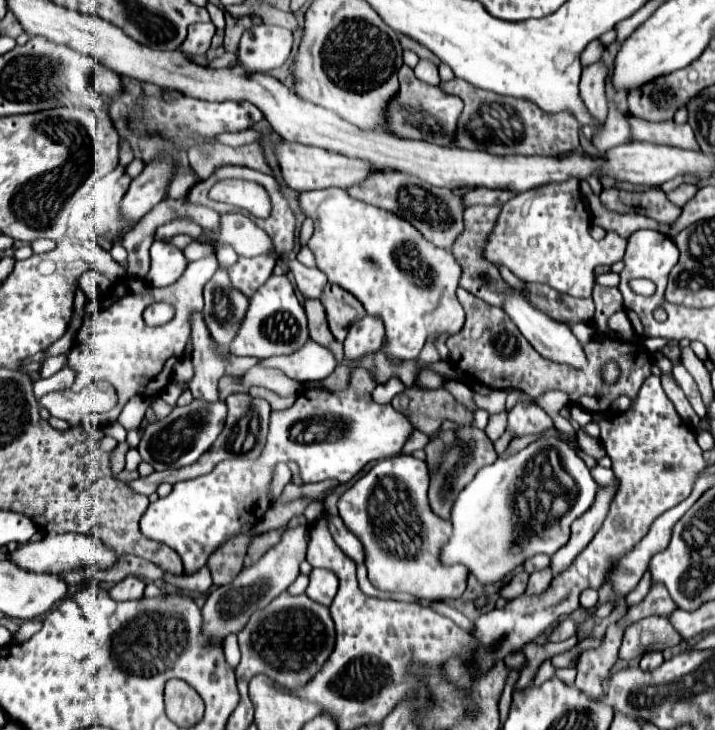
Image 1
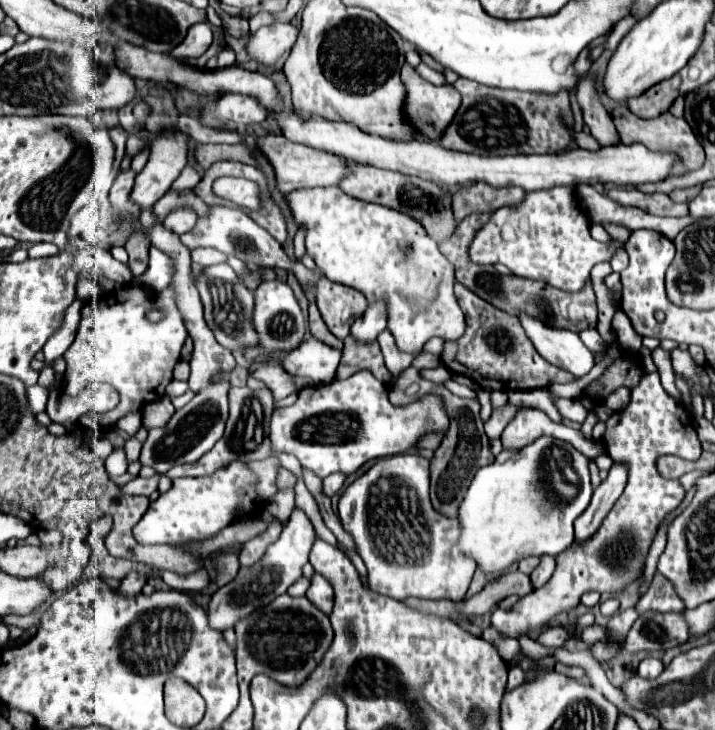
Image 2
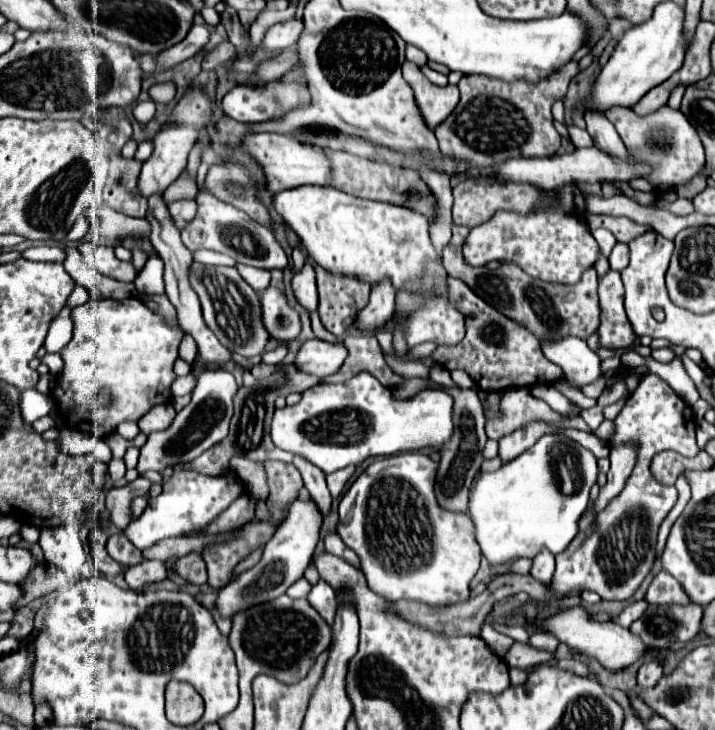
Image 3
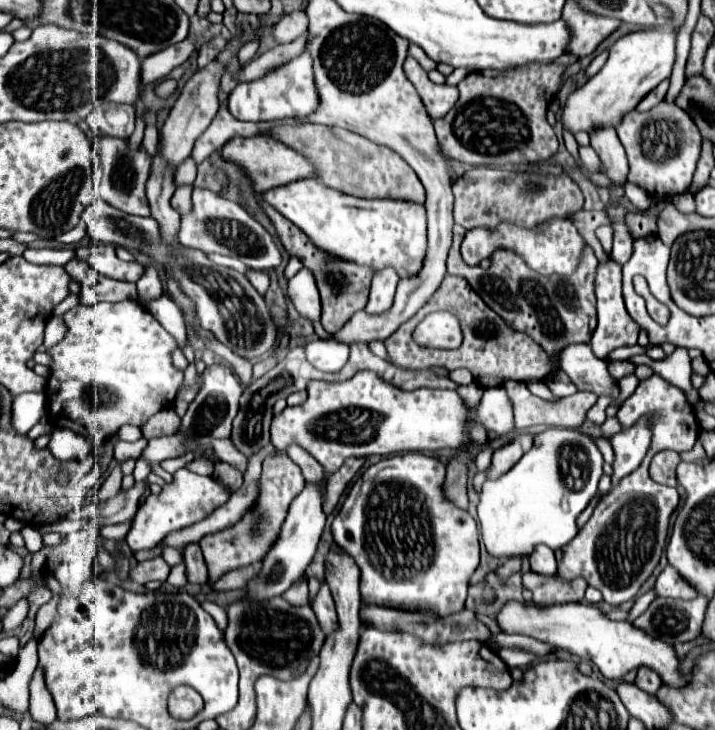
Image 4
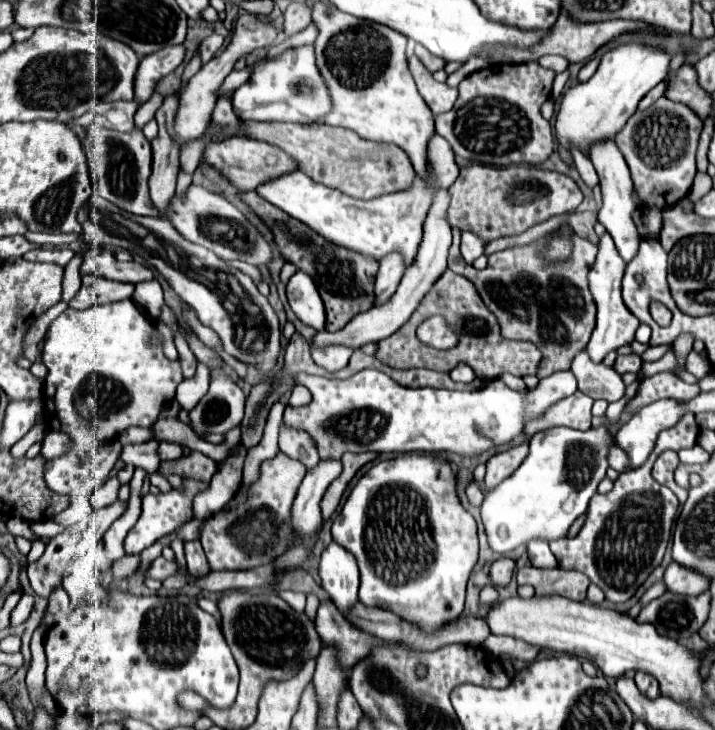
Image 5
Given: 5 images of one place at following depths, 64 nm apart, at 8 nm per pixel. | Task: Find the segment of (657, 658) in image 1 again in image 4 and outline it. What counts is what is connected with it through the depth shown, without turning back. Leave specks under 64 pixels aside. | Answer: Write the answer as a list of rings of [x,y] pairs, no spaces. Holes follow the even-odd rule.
[[[640,668],[638,676],[636,676],[636,686],[642,688],[648,694],[654,694],[660,688],[662,680],[656,672],[652,672],[652,668]]]

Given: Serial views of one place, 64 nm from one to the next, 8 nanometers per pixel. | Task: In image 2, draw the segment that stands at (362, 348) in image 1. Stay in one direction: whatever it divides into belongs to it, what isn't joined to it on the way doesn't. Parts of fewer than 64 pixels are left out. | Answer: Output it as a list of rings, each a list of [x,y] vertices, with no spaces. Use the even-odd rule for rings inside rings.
[[[380,302],[380,304],[368,306],[364,316],[354,320],[350,334],[360,344],[372,344],[372,342],[376,342],[378,334],[384,332],[384,330],[386,330],[386,308]]]

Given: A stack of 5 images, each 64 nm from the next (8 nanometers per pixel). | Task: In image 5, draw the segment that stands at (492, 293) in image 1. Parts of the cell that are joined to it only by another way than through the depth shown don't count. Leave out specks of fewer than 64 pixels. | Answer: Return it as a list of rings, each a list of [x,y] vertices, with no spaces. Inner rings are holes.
[[[454,230],[454,244],[450,248],[448,268],[452,272],[460,274],[460,276],[466,276],[476,286],[476,290],[478,290],[480,298],[484,300],[484,304],[488,306],[488,310],[498,318],[502,334],[506,338],[530,340],[530,342],[534,342],[542,350],[544,360],[540,364],[538,378],[546,378],[552,372],[568,370],[572,356],[580,348],[586,348],[586,344],[590,340],[590,334],[592,334],[594,322],[596,322],[596,304],[594,304],[594,298],[592,298],[592,292],[588,288],[586,278],[588,278],[588,272],[590,272],[592,264],[596,262],[598,248],[594,244],[590,244],[588,240],[584,240],[584,238],[574,236],[572,260],[568,264],[554,264],[550,268],[548,266],[544,268],[540,264],[540,260],[536,258],[536,250],[538,250],[538,244],[532,242],[532,244],[528,244],[528,248],[510,248],[510,250],[504,250],[504,252],[490,254],[488,266],[484,270],[476,270],[474,266],[468,266],[464,262],[464,258],[460,256],[460,250],[456,248],[456,230]]]

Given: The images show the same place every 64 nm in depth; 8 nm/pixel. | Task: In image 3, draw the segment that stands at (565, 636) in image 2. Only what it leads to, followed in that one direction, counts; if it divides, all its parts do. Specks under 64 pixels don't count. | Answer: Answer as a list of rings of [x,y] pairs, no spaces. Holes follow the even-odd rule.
[[[536,632],[536,634],[530,634],[530,646],[538,648],[538,650],[548,650],[548,652],[554,652],[558,648],[558,640],[554,636],[550,636],[548,632]]]

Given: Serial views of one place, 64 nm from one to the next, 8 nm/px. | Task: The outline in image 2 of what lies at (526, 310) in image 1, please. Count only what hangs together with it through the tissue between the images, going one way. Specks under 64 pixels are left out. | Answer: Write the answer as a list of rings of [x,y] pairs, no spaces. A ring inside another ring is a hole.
[[[518,312],[518,320],[526,336],[532,338],[534,348],[540,352],[544,360],[552,362],[558,368],[572,372],[578,378],[592,370],[594,356],[582,344],[576,332],[550,328],[544,322],[540,322],[540,318],[528,316],[526,312]]]

